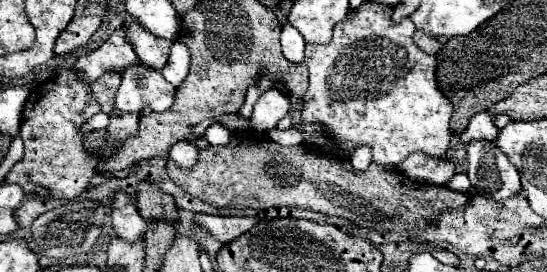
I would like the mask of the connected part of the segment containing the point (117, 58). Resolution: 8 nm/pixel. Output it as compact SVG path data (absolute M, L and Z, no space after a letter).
M122 27L116 29L100 49L96 49L76 61L74 69L84 75L84 81L88 81L88 83L96 81L96 77L106 73L108 69L116 69L116 71L122 69L124 71L126 67L140 63L134 47L126 39L124 31L126 29L122 29Z

